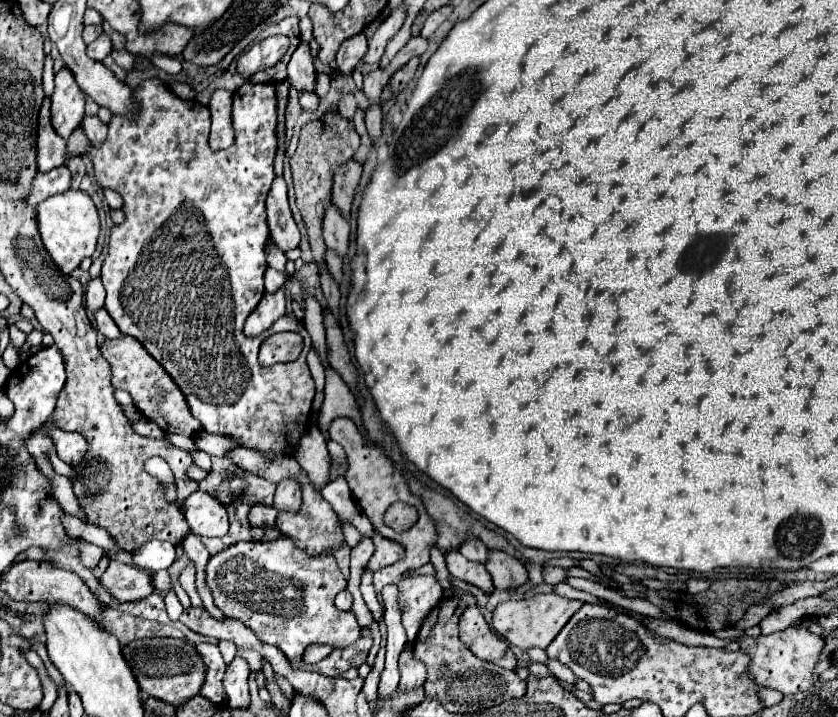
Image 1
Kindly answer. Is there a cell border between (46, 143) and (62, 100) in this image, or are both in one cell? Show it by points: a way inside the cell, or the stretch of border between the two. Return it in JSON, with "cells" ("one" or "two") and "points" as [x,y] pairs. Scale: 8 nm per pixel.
{"cells":"two","points":[[51,97],[51,123],[53,124],[53,129],[61,137],[63,137],[63,139],[67,140]]}

